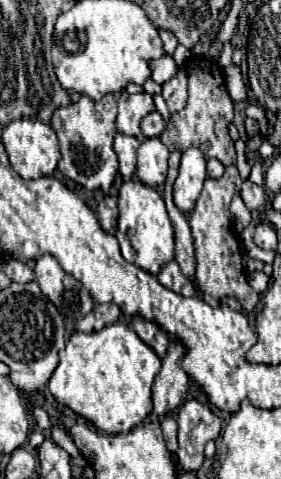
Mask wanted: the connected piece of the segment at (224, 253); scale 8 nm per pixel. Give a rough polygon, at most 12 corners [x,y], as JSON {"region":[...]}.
{"region":[[236,165],[205,179],[189,213],[195,283],[213,307],[225,295],[253,311],[229,205]]}

